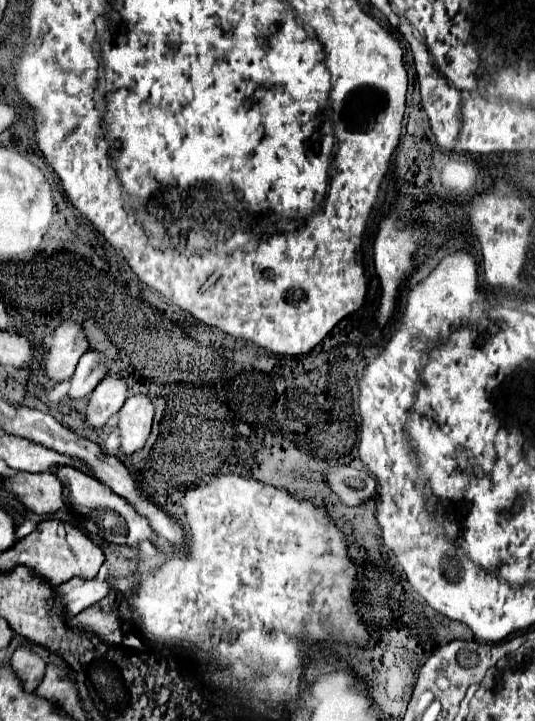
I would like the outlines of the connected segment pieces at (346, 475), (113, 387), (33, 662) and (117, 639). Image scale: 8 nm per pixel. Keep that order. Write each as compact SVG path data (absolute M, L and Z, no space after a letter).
M331 467L327 483L345 505L361 505L377 495L375 479L369 473L351 467Z
M119 373L107 375L89 397L87 421L93 427L103 427L105 421L117 413L127 399L127 383Z
M19 647L19 649L15 649L15 653L11 657L11 667L21 677L25 689L35 691L39 687L39 683L43 681L43 677L45 677L47 663L41 655L31 651L29 647Z
M99 603L91 605L89 609L81 611L79 615L75 615L73 619L77 619L77 623L81 623L83 627L89 627L89 631L97 631L97 635L101 635L101 639L105 639L107 643L123 643L123 629L121 629L121 621L117 615L113 613L105 613L101 609Z

